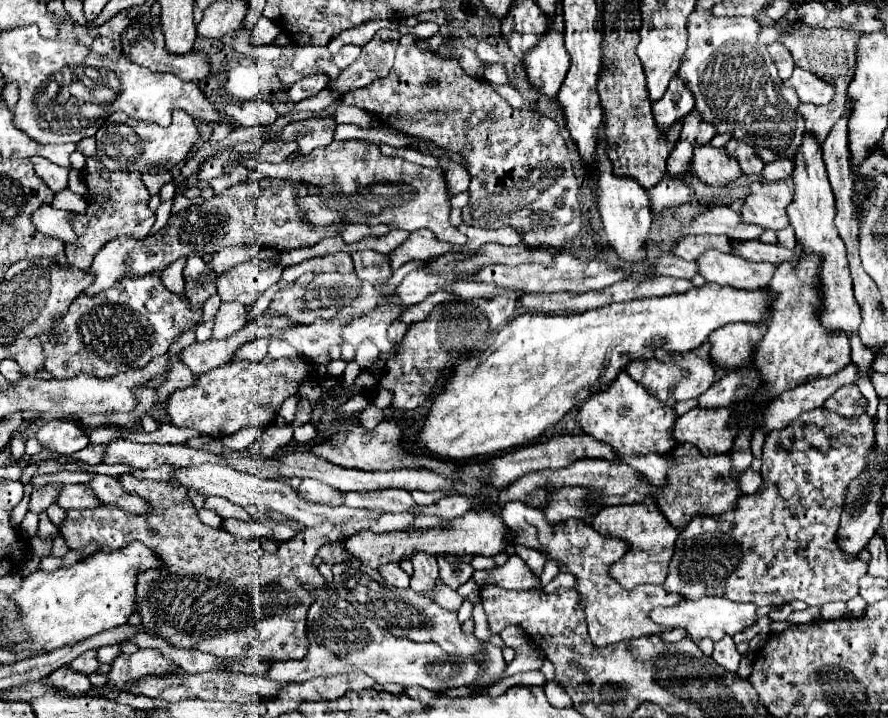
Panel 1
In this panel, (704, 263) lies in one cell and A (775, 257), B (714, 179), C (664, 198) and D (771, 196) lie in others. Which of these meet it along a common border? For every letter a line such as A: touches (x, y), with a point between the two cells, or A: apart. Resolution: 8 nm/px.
A: touches (752, 261)
B: apart
C: apart
D: apart

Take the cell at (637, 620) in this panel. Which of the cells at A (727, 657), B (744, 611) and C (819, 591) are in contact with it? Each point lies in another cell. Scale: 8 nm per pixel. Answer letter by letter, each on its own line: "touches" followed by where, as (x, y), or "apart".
A: apart
B: touches (661, 606)
C: touches (665, 589)

